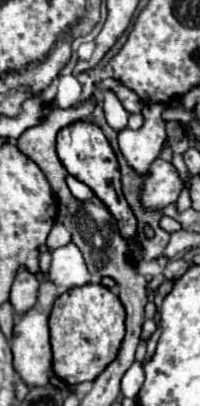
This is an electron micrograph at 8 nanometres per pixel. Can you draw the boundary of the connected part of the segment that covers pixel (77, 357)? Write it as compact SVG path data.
M84 284L60 294L50 314L52 368L56 376L76 386L98 378L98 374L116 358L124 338L124 306L116 294L102 284Z

